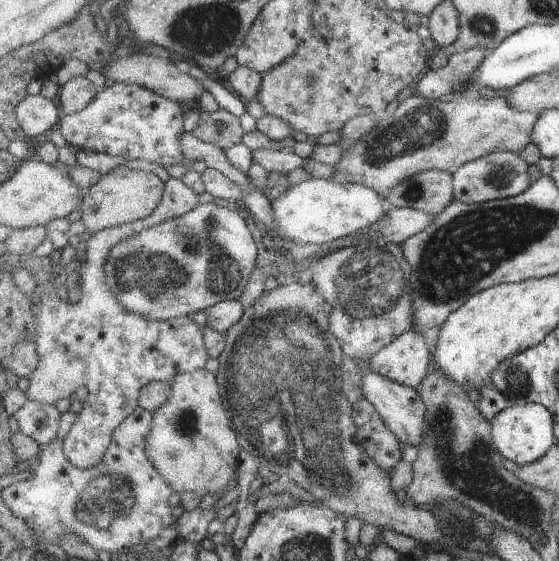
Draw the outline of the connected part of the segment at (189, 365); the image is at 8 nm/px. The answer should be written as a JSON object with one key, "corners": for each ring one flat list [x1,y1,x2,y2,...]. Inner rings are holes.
{"corners":[[169,178,161,204,150,217,93,234,86,241,84,259,79,262,78,279,82,296,75,305,58,295,58,283,54,282,49,256,32,256,21,264,36,278,39,293,35,341,39,362,29,379,26,397,53,404,68,398,80,385,88,389,83,407,77,413,76,424,64,436,66,457,77,468,92,469,102,461,112,443,114,431,140,406,144,385,154,381,172,382,176,376,204,369,208,365,211,357,206,349,202,327,191,316,152,321,138,313,130,313,108,289,104,269,114,245,148,227,186,215,200,204,200,195,184,181]]}

